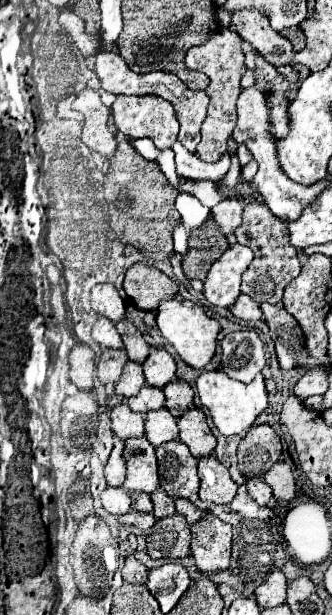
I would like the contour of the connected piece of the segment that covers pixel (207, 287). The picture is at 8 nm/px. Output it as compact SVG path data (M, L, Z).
M235 242L209 268L203 282L203 296L213 306L231 306L241 294L241 274L253 260L253 250Z

